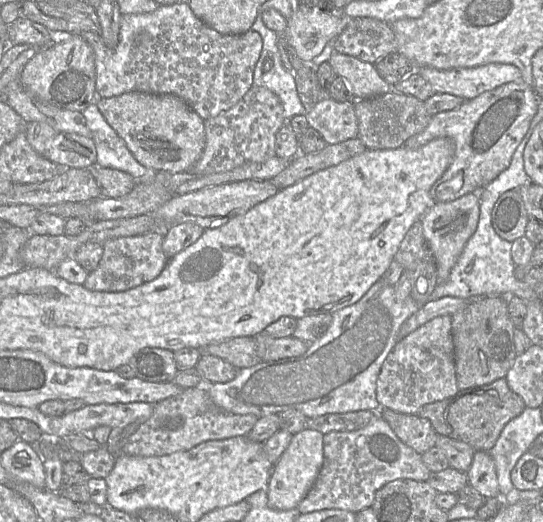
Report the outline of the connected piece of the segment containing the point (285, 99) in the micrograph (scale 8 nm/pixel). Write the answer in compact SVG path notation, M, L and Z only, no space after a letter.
M281 57L269 64L268 72L263 70L265 63L266 60L255 65L252 87L265 87L279 97L287 123L295 115L306 115L307 112L297 93L295 78L283 66Z

